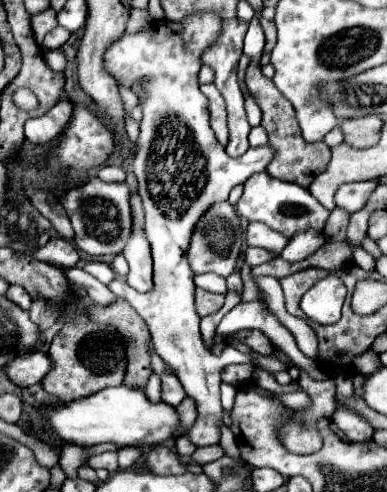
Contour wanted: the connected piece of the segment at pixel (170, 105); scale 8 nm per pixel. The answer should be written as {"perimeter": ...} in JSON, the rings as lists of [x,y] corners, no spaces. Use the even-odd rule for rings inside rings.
{"perimeter":[[[196,12],[186,16],[186,20],[170,22],[170,20],[154,20],[150,24],[150,30],[128,34],[124,32],[118,40],[114,40],[106,54],[104,54],[104,70],[126,88],[132,88],[134,82],[142,82],[144,96],[138,98],[138,106],[142,106],[142,120],[140,120],[140,136],[138,136],[138,152],[134,154],[134,174],[140,184],[140,196],[146,210],[146,234],[152,246],[152,258],[154,258],[154,286],[150,292],[140,294],[126,286],[126,282],[112,280],[108,288],[128,300],[132,308],[142,316],[142,320],[148,324],[152,334],[152,346],[158,352],[158,356],[166,362],[168,368],[174,370],[180,384],[184,386],[188,398],[196,402],[198,418],[196,424],[190,428],[188,436],[196,446],[212,446],[220,442],[220,428],[222,428],[222,402],[220,402],[220,370],[226,364],[254,364],[256,358],[252,354],[244,354],[236,350],[234,346],[226,346],[222,356],[214,356],[200,338],[200,316],[194,310],[194,274],[186,260],[186,244],[190,242],[190,232],[194,230],[194,224],[198,222],[198,216],[210,204],[218,200],[226,200],[230,190],[236,184],[244,184],[252,174],[264,172],[268,164],[274,160],[276,150],[270,144],[248,148],[244,156],[238,160],[230,158],[224,148],[218,144],[212,128],[210,128],[210,112],[206,108],[208,100],[198,88],[198,70],[202,66],[202,54],[218,40],[222,32],[222,18],[212,12]]]}

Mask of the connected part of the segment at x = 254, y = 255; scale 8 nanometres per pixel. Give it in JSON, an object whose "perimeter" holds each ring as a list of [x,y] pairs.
{"perimeter":[[[248,247],[245,253],[245,261],[250,267],[266,263],[273,258],[267,250],[257,247]]]}

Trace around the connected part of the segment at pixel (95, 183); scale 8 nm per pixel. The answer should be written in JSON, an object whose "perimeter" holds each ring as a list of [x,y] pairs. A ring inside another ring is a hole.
{"perimeter":[[[98,178],[88,180],[82,188],[68,190],[68,194],[60,196],[58,202],[66,210],[72,226],[74,226],[74,246],[90,256],[98,254],[120,254],[126,236],[130,236],[130,206],[128,206],[128,188],[126,184],[108,184]]]}

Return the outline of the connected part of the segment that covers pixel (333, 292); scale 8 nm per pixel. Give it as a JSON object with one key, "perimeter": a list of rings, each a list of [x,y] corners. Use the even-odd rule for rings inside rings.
{"perimeter":[[[328,276],[314,284],[300,302],[302,312],[318,322],[318,324],[336,324],[340,320],[340,308],[346,298],[346,286],[334,278]]]}

